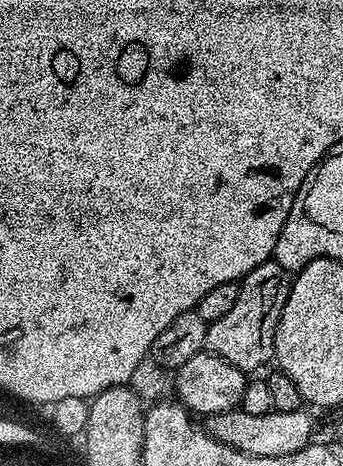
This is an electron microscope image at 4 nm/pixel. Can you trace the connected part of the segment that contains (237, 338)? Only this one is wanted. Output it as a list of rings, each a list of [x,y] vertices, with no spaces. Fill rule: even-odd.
[[[275,260],[263,262],[239,283],[238,301],[222,320],[208,323],[207,349],[219,358],[234,364],[239,370],[251,372],[273,361],[276,353],[276,329],[282,308],[288,299],[289,271],[283,270]]]

